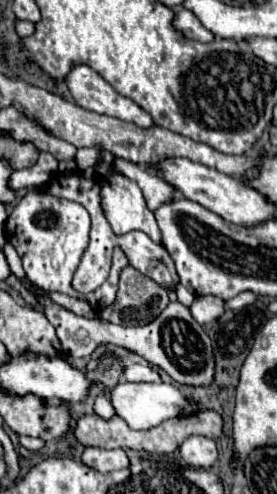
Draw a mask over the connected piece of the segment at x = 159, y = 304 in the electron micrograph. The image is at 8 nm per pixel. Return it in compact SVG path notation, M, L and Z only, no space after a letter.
M132 266L120 274L122 286L116 302L102 310L102 318L120 326L150 324L168 306L168 292Z

